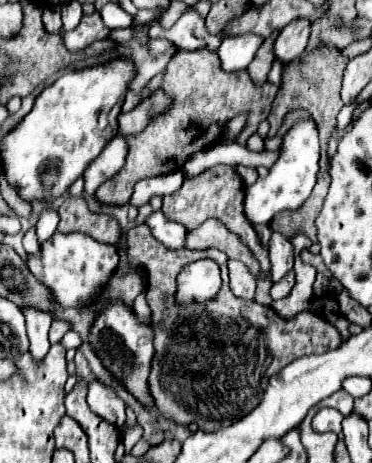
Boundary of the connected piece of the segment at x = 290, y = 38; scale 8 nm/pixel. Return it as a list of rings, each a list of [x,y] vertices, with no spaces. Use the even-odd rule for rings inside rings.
[[[296,18],[296,20],[292,20],[288,26],[282,28],[280,36],[276,38],[276,44],[274,44],[276,56],[284,64],[292,62],[308,46],[308,36],[310,36],[310,20],[308,18]]]

